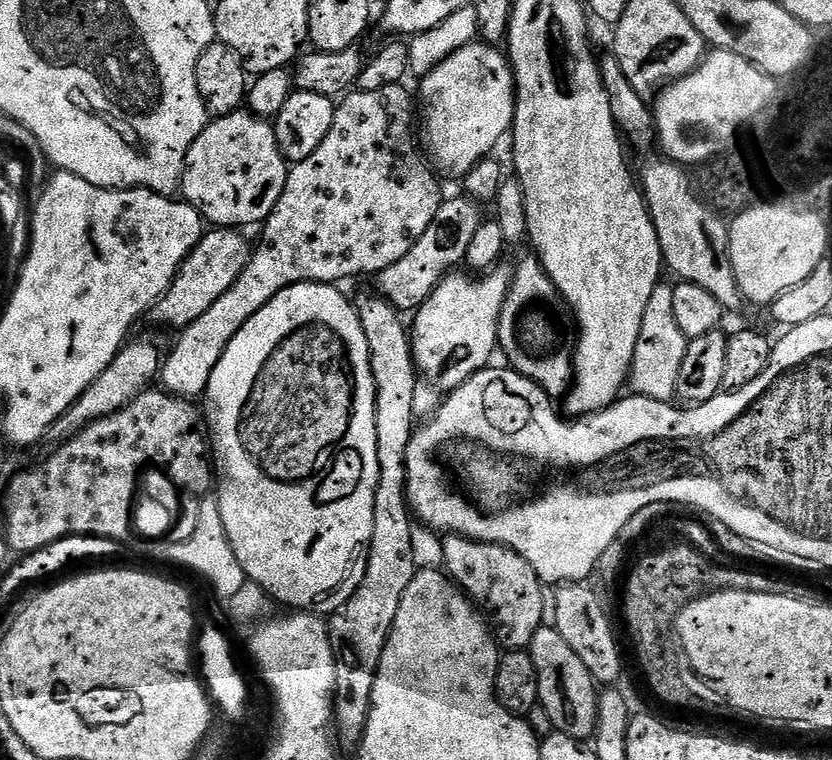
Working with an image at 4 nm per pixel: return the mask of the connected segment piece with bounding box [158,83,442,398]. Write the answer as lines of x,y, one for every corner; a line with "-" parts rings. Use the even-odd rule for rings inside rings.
398,83
394,86
386,86
382,90
370,90
369,92
352,90
336,104
334,126
330,126
330,134
326,134
326,138
322,138
322,146
318,146
318,150
314,150
314,154
310,154
310,158
291,165
286,178
286,186
282,190
282,198
278,198
274,210
264,221
262,225
264,233
260,236
260,245
258,243
255,245
252,260
246,266
246,270
242,274
238,274
238,282
234,282
234,286
230,286
230,290
226,290
226,294
222,294
222,298
218,298
218,302
214,302
214,306
210,306
210,310
206,310
206,314
202,314
202,318
198,318
179,333
177,336
180,337
177,338
172,353
169,356
167,353
163,357
158,373
158,380
163,391
185,398
203,397
208,390
210,374
214,374
214,366
218,366
222,354
226,354
226,346
230,346
234,334
238,334
238,330
242,330
242,326
246,326
248,319
254,314
258,314
258,310
262,310
262,306
270,303
282,290
305,282
335,285
340,282
336,280
344,280
347,276
375,277
377,272
386,270
386,266
394,266
394,262
398,262
398,258
404,257
409,252
410,246
414,246
418,242
418,238
422,238
422,234
426,234
426,226
430,226
430,222
434,222
434,214
438,214
442,195
440,196
440,184
436,181
438,179
437,173
425,163
422,156
422,161
420,161
420,156
416,153
416,140
412,137
411,128
412,116
414,120
414,96
413,93
411,96
404,87
403,83

